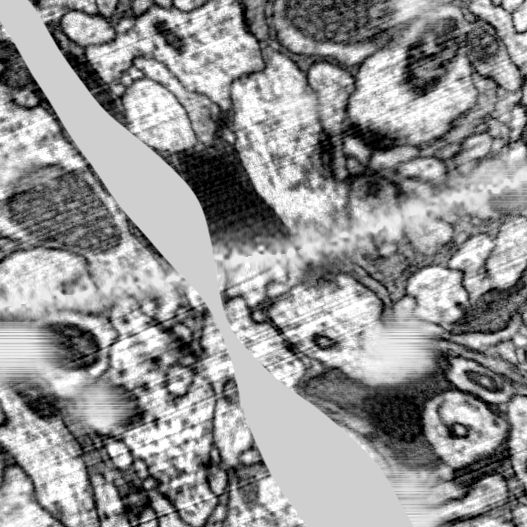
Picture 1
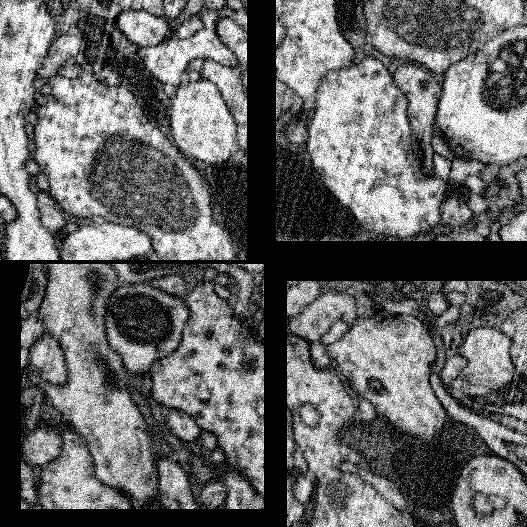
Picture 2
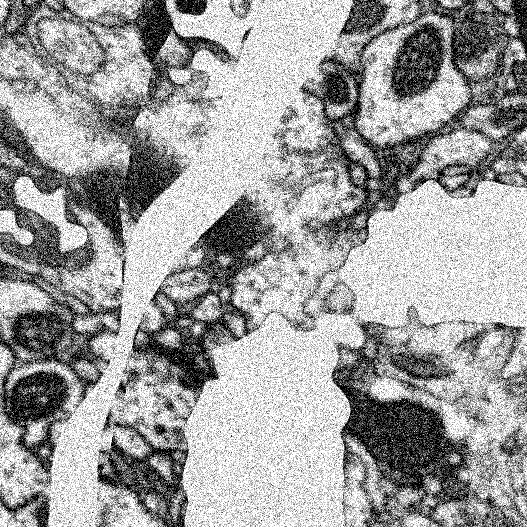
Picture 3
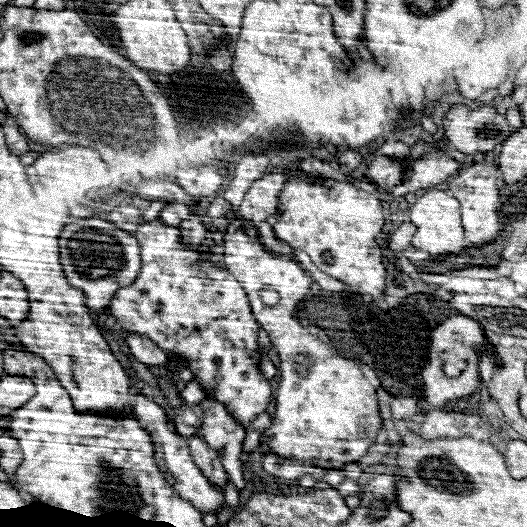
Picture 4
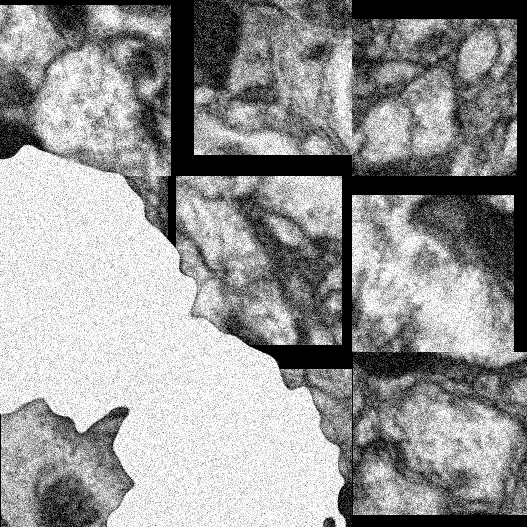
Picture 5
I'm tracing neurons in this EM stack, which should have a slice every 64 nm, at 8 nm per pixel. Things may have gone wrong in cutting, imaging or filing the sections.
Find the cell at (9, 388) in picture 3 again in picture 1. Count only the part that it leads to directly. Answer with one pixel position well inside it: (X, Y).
(69, 351)

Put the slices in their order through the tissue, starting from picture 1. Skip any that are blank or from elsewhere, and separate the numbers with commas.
1, 2, 4, 5, 3

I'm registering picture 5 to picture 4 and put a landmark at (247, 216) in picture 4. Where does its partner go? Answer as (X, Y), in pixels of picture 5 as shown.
(389, 435)

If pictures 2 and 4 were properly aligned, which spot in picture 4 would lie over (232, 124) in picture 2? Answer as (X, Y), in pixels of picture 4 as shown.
(190, 34)

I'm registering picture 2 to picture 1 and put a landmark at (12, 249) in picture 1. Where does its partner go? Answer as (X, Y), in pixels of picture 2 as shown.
(93, 222)

